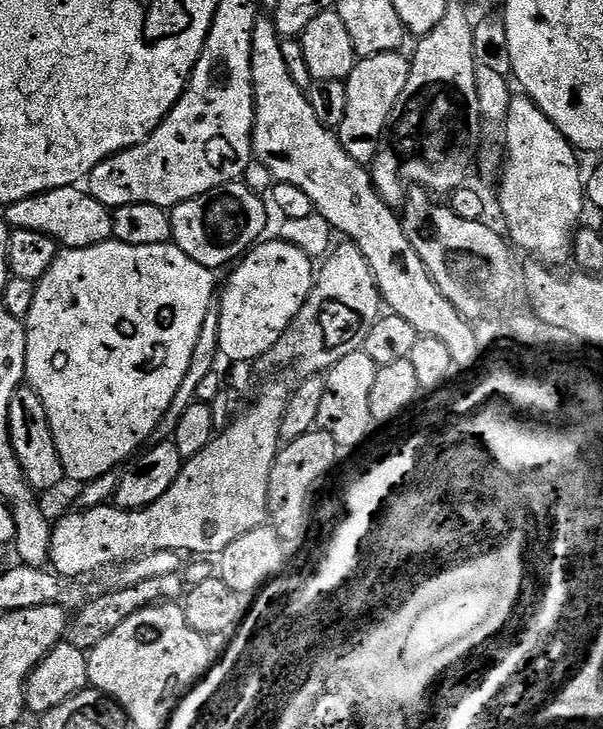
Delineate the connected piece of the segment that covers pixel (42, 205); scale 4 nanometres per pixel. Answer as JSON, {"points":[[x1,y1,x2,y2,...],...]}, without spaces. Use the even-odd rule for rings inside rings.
{"points":[[83,187,55,188,49,192,39,192,7,205,2,212,8,221,9,229,38,230,54,238,61,249,89,248,105,244,112,239,114,222,112,209,106,207,98,198,94,198]]}

